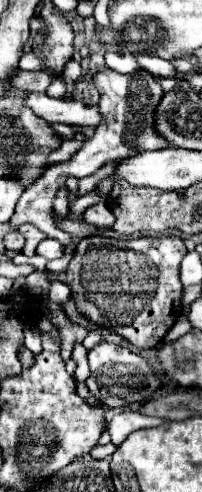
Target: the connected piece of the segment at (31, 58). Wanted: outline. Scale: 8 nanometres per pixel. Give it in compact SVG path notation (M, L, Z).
M34 50L26 52L20 60L20 70L42 70L42 68L44 68L44 62L38 56L38 52L34 52Z

